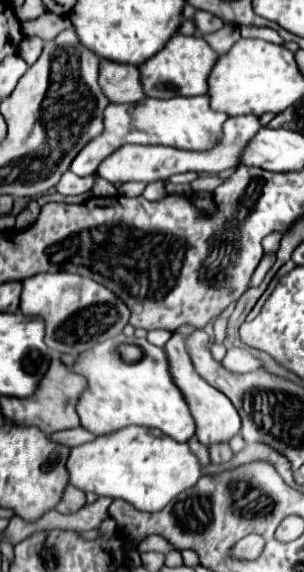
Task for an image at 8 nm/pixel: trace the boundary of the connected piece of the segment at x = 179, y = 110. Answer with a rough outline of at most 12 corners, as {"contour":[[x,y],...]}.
{"contour":[[209,96],[109,104],[77,176],[123,144],[209,150],[227,114]]}

